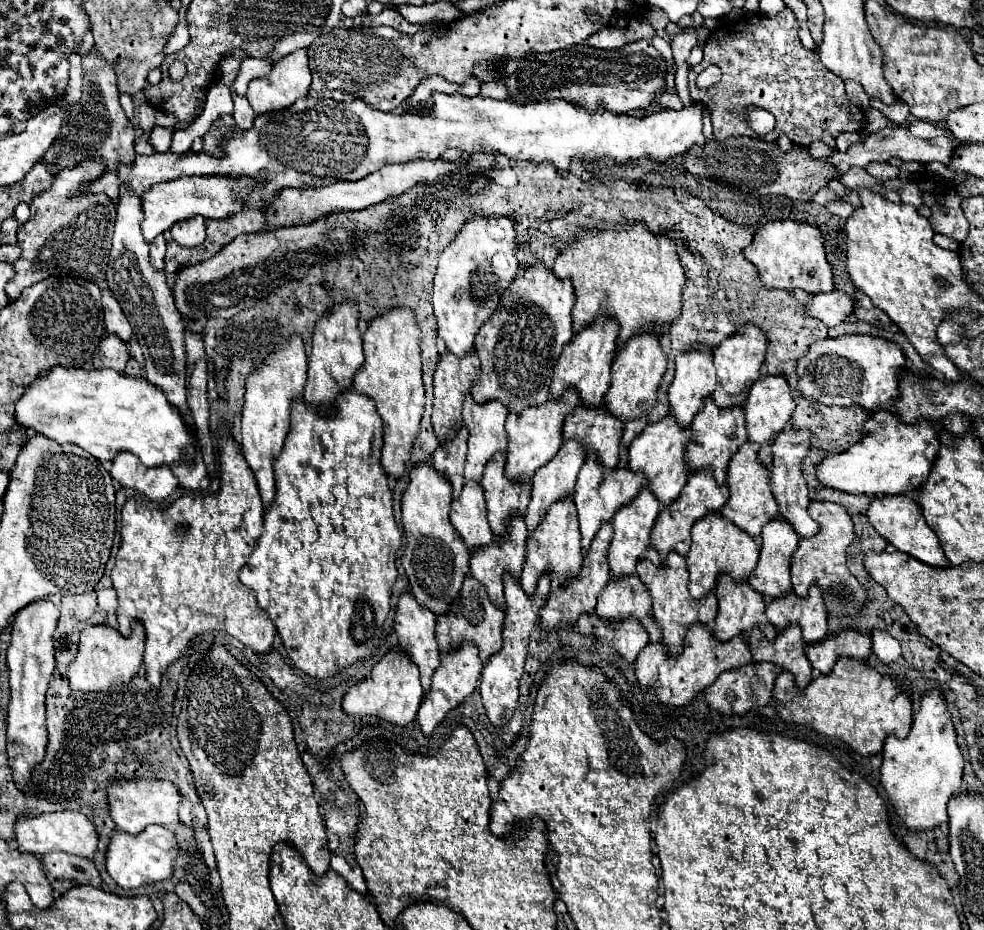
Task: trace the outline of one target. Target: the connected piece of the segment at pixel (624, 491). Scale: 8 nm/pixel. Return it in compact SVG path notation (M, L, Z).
M585 457L585 463L583 463L577 483L575 483L575 495L573 495L577 513L579 513L583 549L587 549L591 545L591 539L599 531L601 523L611 521L615 511L619 507L627 505L639 493L639 489L643 485L645 485L643 477L639 477L639 473L631 473L629 469L615 469L615 473L611 473L611 477L603 477L603 469L599 469L599 461L595 461L595 457Z

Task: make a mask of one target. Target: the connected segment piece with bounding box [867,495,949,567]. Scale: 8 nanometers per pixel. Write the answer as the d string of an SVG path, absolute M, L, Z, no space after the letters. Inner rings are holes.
M883 495L883 497L875 497L869 505L867 511L869 523L877 529L877 533L881 537L885 537L891 545L895 545L899 551L927 563L933 567L947 567L949 561L943 555L943 549L939 545L937 535L925 525L925 519L921 515L921 507L915 499L911 499L909 495Z

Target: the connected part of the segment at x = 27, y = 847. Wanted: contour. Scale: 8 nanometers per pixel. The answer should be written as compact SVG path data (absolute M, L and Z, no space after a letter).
M59 811L59 813L41 813L37 817L21 817L15 821L15 843L23 853L33 853L41 857L47 851L65 851L81 857L93 857L97 851L97 831L93 823L77 811Z

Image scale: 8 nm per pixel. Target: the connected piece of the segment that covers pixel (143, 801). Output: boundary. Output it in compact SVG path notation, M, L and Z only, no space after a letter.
M115 777L109 781L109 787L107 787L111 819L125 833L141 833L151 823L165 825L165 827L177 825L179 823L179 815L177 815L179 799L181 799L181 793L177 791L177 787L171 781Z

